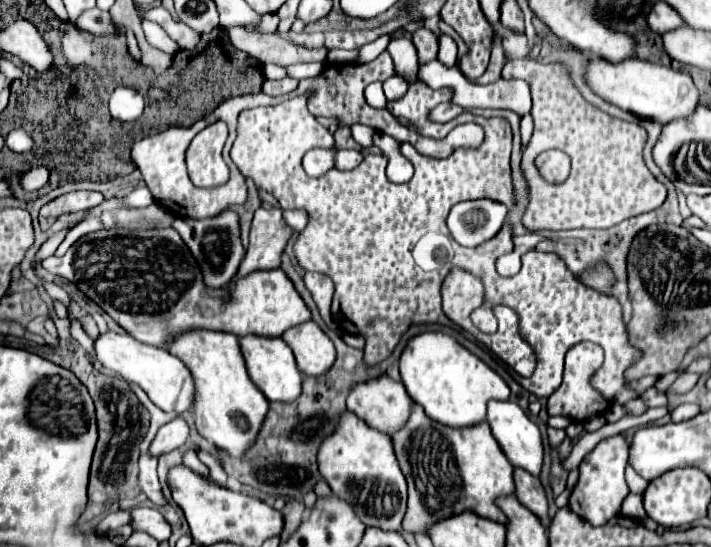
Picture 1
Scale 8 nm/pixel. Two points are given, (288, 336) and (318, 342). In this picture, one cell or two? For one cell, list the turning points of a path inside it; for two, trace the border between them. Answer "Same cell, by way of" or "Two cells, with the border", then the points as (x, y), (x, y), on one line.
Same cell, by way of (303, 344)

